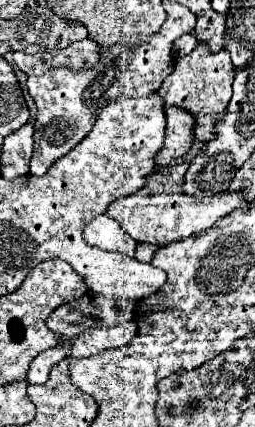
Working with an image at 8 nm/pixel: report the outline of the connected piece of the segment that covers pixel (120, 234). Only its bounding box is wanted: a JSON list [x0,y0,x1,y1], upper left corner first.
[83,214,137,256]

